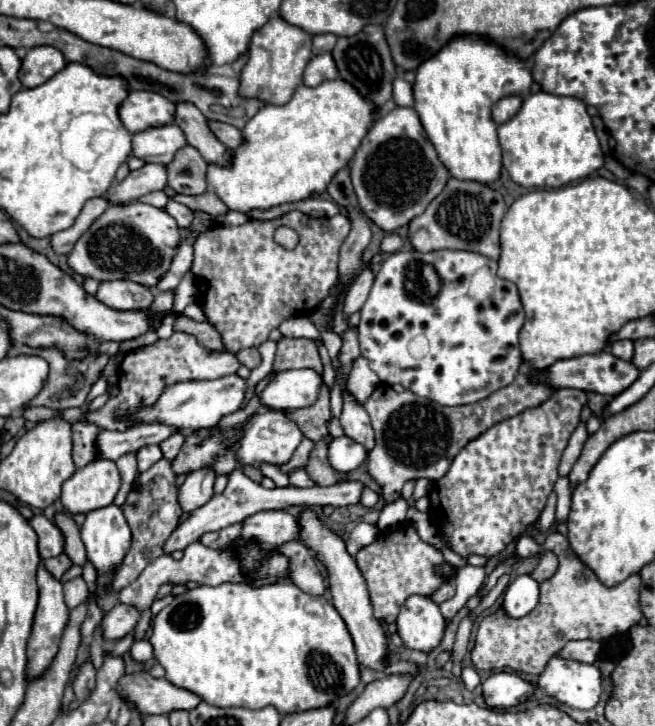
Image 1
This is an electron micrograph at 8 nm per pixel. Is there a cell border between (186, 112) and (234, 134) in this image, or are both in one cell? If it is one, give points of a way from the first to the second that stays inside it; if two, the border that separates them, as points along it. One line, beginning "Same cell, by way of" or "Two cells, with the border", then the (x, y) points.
Two cells, with the border (209, 121), (214, 135), (226, 147), (229, 147), (230, 151)

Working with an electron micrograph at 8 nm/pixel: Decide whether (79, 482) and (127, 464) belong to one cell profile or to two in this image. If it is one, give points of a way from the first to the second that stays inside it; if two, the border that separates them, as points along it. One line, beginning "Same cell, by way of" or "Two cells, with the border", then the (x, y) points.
Two cells, with the border (113, 504), (114, 499), (116, 498), (116, 495), (118, 494), (118, 491), (120, 491), (121, 487), (121, 475), (118, 471), (116, 462)

